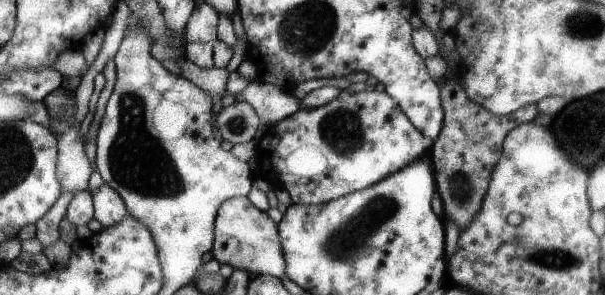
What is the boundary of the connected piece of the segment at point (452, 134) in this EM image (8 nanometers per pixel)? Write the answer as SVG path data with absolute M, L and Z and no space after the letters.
M448 76L442 84L441 95L445 124L440 136L430 143L430 156L435 168L437 188L447 212L445 222L453 221L462 234L482 210L493 170L500 162L508 133L524 122L533 121L540 112L537 104L529 104L509 115L496 116L474 104L462 84L458 80L449 80Z

